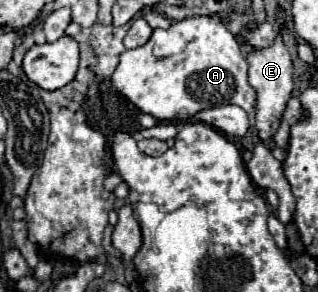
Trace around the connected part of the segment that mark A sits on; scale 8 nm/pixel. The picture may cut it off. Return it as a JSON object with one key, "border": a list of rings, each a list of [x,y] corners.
{"border":[[[220,16],[186,18],[180,22],[172,22],[168,30],[156,28],[144,46],[120,54],[120,62],[112,74],[112,86],[138,110],[152,114],[156,120],[188,120],[202,110],[222,104],[240,106],[250,118],[255,112],[256,94],[248,84],[248,62],[240,50],[240,44],[226,30]]]}

